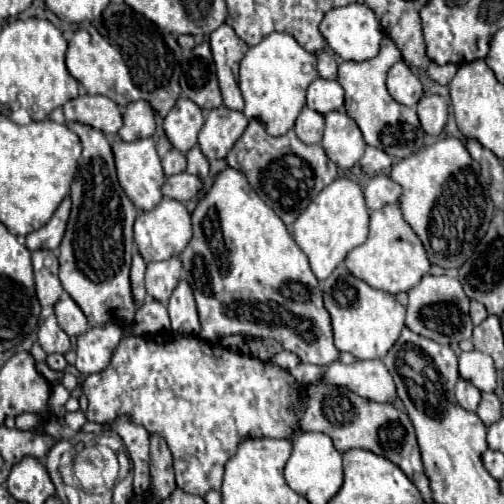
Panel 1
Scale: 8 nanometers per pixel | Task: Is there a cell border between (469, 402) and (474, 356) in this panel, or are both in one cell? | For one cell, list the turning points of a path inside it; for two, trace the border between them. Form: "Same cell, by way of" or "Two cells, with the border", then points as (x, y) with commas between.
Two cells, with the border (459, 377), (464, 378), (464, 380), (469, 380), (476, 388), (478, 388), (478, 390), (481, 390), (481, 392)

